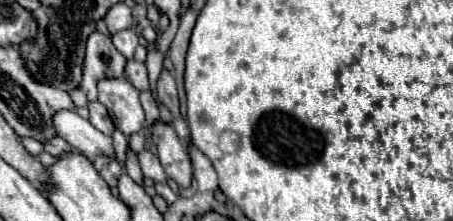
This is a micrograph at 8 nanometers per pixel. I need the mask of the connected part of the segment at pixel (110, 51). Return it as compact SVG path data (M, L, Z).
M94 31L88 37L86 45L86 59L84 59L84 81L82 91L86 93L88 101L96 101L98 97L98 81L124 77L126 59L116 51L112 39Z

